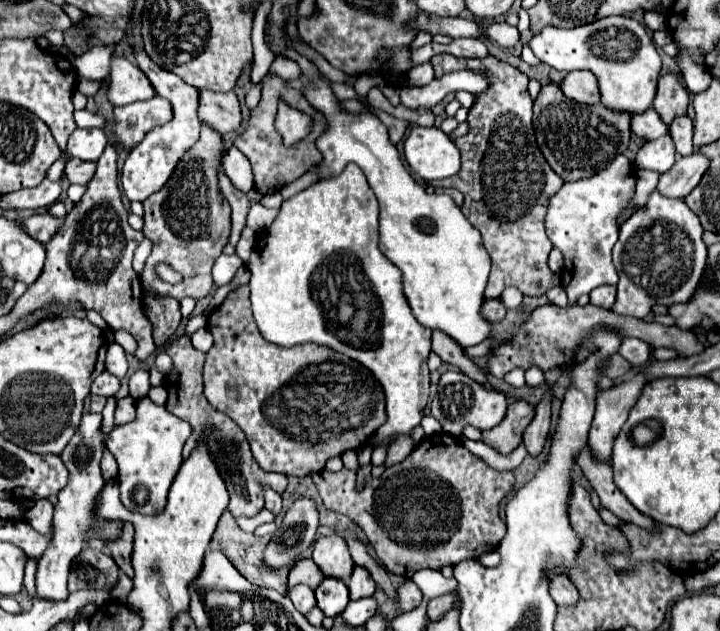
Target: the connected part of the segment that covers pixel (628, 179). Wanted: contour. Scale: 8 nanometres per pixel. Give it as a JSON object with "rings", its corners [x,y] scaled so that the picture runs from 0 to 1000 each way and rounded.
{"rings":[[[858,246],[844,268],[828,274],[819,284],[783,290],[781,300],[764,315],[758,338],[758,369],[789,414],[781,429],[781,455],[792,483],[797,483],[808,464],[819,464],[833,452],[858,448],[858,433],[850,420],[850,391],[858,382],[856,344],[875,322],[881,293],[883,284],[875,255],[867,246]]]}

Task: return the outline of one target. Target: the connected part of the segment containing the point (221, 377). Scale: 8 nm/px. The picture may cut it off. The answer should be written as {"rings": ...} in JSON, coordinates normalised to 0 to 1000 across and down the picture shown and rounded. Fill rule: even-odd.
{"rings":[[[344,452],[322,461],[314,477],[292,496],[289,515],[297,531],[297,547],[283,572],[283,629],[297,648],[314,655],[333,674],[344,693],[356,734],[367,746],[425,756],[431,746],[450,743],[458,724],[494,712],[494,689],[497,712],[506,708],[522,680],[536,670],[533,620],[508,582],[458,550],[417,544],[397,553],[367,540],[353,515]]]}

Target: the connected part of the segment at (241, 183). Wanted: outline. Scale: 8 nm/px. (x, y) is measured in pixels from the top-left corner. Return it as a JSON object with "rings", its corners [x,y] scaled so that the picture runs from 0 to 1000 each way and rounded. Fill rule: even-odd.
{"rings":[[[319,233],[319,236],[311,239],[308,271],[322,287],[325,296],[336,300],[336,306],[344,306],[353,296],[353,281],[350,281],[347,255],[342,255],[342,249],[328,233]]]}

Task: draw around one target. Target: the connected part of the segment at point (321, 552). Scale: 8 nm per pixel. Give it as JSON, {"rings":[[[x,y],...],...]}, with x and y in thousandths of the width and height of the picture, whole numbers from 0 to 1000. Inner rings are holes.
{"rings":[[[461,845],[456,851],[447,851],[439,857],[433,870],[433,886],[442,889],[442,899],[456,914],[469,914],[475,921],[486,918],[486,908],[492,902],[492,889],[483,876],[483,864],[478,851]]]}

